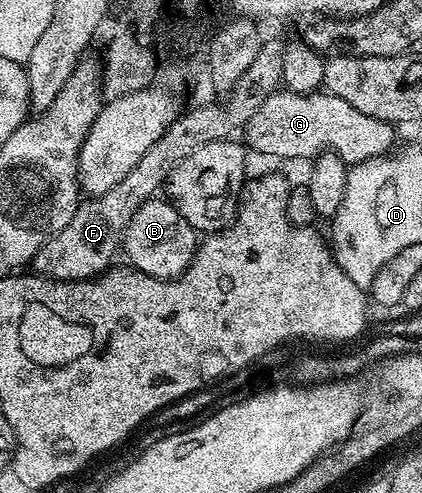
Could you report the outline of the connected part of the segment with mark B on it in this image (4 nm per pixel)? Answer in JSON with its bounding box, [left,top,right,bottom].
[122,198,197,280]

